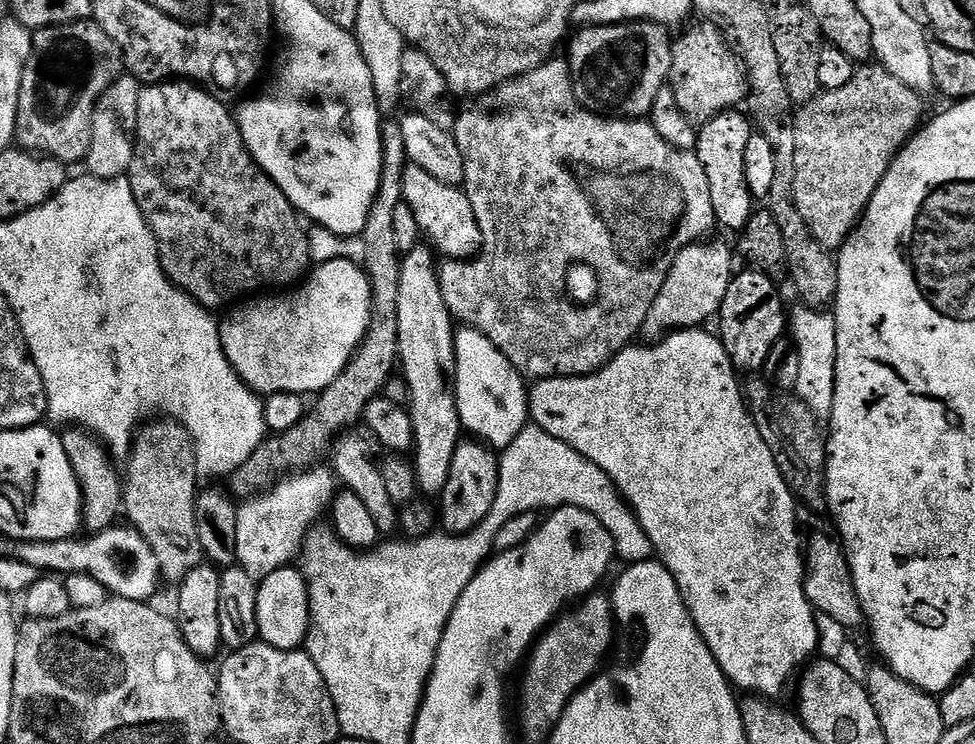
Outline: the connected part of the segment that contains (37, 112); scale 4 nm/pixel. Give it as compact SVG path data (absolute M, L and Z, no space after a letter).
M79 20L73 24L53 24L50 28L39 29L32 38L32 53L28 59L28 64L22 74L22 90L18 98L18 122L16 123L15 143L26 152L34 152L41 156L53 156L56 160L62 161L66 166L73 166L79 162L87 161L90 150L90 130L92 129L92 119L98 98L112 85L112 81L122 75L125 71L124 57L120 54L120 48L113 40L106 35L100 25L88 20Z

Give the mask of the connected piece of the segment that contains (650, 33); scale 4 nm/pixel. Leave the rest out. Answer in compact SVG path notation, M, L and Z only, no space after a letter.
M647 22L580 28L566 59L572 71L572 89L583 108L617 120L647 117L658 90L669 83L674 40L668 32L665 25Z

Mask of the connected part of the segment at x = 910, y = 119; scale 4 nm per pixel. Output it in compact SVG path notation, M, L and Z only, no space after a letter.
M868 62L857 67L854 78L850 78L846 86L829 92L821 91L795 113L794 198L802 218L806 218L806 226L810 226L810 234L818 238L822 247L838 250L856 229L894 158L921 127L925 119L924 100L925 97L906 86L906 82L894 78L890 70L880 67L879 63Z

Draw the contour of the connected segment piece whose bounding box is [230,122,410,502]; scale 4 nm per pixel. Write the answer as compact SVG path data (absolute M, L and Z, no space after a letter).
M385 123L380 129L382 138L382 174L378 194L370 206L370 214L366 218L366 226L362 239L366 242L366 258L362 267L368 273L368 281L372 287L372 324L364 337L356 355L344 368L338 378L323 392L315 397L316 405L309 407L298 422L298 426L290 426L290 430L269 435L238 466L238 470L230 473L232 488L230 492L237 501L243 502L259 496L261 492L269 492L276 484L289 474L307 472L317 467L320 460L333 451L334 445L341 434L347 433L364 419L366 406L381 395L386 382L397 371L400 351L398 350L398 278L402 254L398 250L398 241L394 238L394 214L398 206L404 203L404 171L410 166L406 152L406 141L402 138L399 123Z

